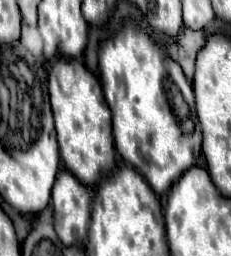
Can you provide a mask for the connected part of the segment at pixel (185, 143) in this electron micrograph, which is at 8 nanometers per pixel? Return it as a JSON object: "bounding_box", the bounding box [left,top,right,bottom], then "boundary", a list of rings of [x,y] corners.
{"bounding_box":[99,23,202,195],"boundary":[[[127,23],[115,33],[111,39],[101,43],[99,47],[99,69],[101,69],[101,85],[105,93],[105,101],[111,109],[111,123],[113,123],[113,137],[115,147],[121,159],[137,169],[137,173],[143,175],[143,179],[149,183],[149,187],[155,191],[155,195],[163,195],[189,167],[197,163],[197,157],[201,153],[202,131],[197,129],[191,135],[185,135],[171,113],[167,95],[163,93],[163,81],[167,77],[167,69],[163,67],[163,61],[167,63],[167,55],[161,51],[161,47],[145,33],[141,33],[135,25]]]}

